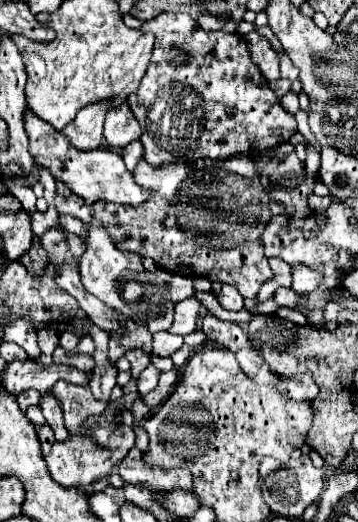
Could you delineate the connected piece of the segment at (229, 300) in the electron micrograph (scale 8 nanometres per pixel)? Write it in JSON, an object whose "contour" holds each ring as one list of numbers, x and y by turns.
{"contour":[[223,283,221,285,221,293,219,293,219,303,225,307,225,309,233,309,233,311,239,311,243,309,243,297,239,295,237,287,229,285,229,283]]}

